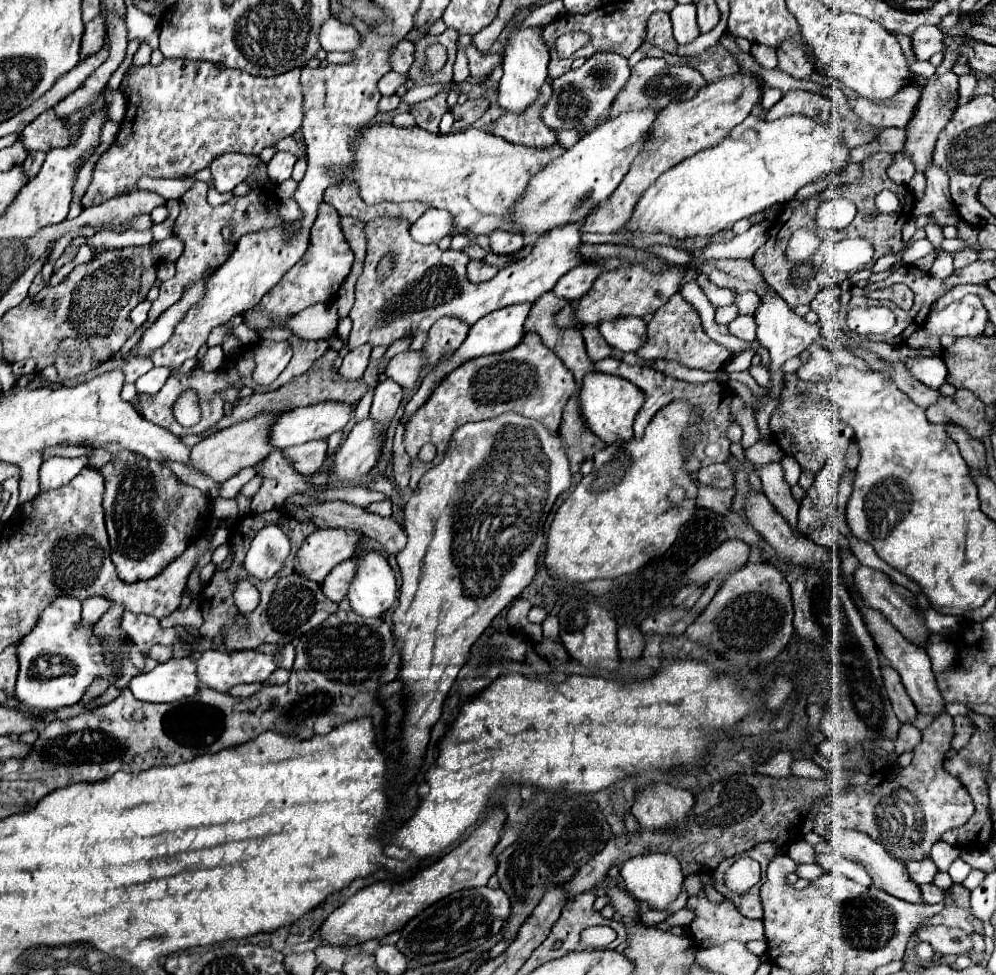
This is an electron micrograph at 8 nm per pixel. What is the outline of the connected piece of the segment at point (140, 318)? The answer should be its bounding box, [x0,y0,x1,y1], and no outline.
[130,299,150,327]

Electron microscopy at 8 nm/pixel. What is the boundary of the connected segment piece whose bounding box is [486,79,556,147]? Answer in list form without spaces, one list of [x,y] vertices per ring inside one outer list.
[[[550,79],[540,89],[540,95],[524,115],[502,115],[500,119],[486,125],[486,131],[498,137],[504,137],[512,143],[522,143],[526,147],[550,147],[556,143],[556,131],[548,129],[540,119],[540,111],[552,93]]]

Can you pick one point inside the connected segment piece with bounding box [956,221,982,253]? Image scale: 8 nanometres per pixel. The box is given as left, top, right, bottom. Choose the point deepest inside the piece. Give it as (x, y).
(967, 233)

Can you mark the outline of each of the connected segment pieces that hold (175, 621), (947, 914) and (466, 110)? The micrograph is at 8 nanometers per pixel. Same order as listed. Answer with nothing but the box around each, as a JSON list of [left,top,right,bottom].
[[160,601,202,631],[916,897,974,933],[450,97,490,131]]

